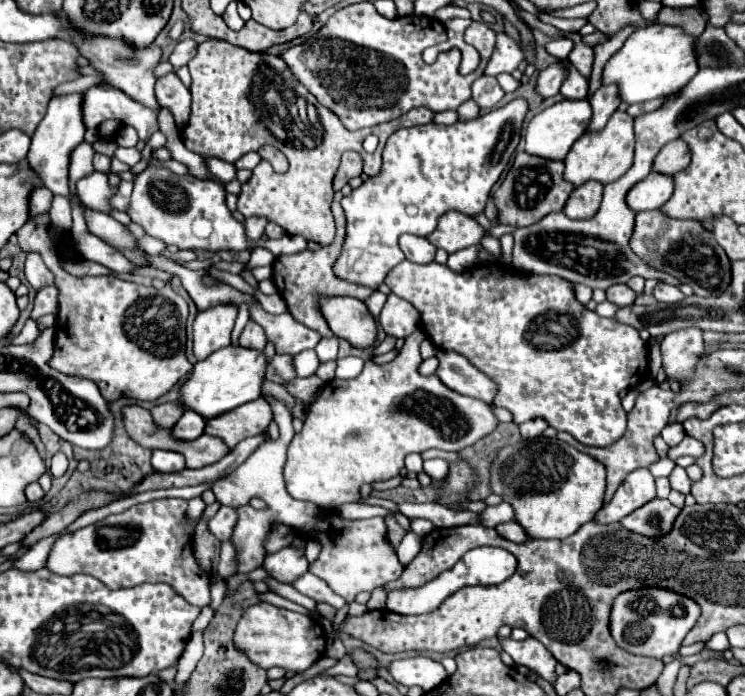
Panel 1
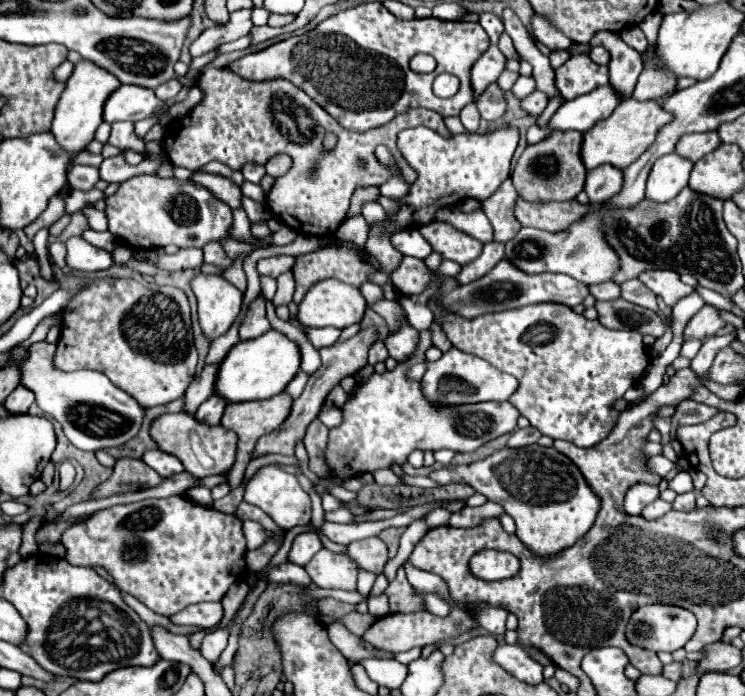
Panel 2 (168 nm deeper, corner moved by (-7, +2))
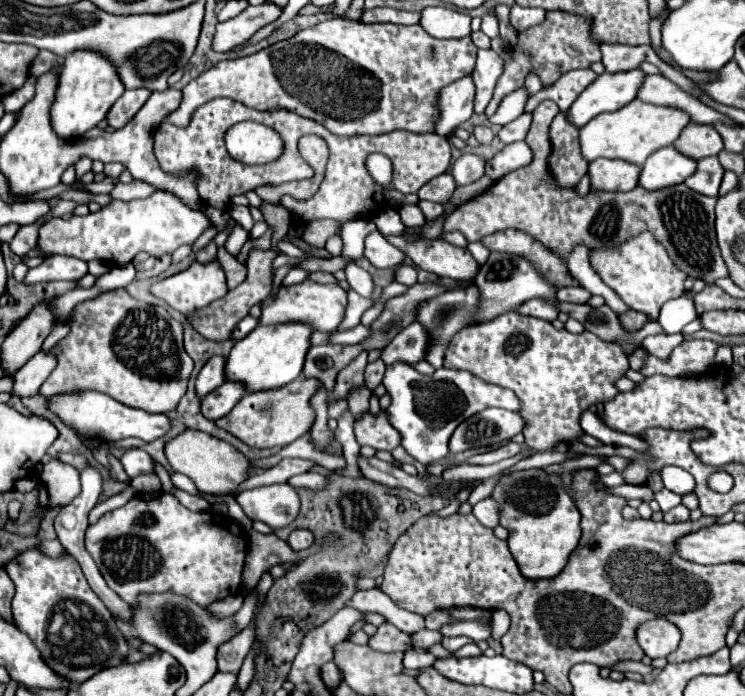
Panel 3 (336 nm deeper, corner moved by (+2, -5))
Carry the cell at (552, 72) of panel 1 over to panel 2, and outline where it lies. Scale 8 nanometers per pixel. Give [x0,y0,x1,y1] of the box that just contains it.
[522,88,548,116]

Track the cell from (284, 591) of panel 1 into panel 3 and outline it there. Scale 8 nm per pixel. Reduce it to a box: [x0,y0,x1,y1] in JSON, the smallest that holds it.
[403,649,435,669]

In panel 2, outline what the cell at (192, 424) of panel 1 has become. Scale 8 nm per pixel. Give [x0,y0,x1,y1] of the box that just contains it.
[194,396,224,426]

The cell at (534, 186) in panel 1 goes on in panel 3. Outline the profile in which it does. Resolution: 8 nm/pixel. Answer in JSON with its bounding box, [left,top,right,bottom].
[549,113,589,187]

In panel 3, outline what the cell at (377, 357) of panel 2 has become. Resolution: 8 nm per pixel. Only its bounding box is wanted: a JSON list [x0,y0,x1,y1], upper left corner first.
[365,359,385,391]

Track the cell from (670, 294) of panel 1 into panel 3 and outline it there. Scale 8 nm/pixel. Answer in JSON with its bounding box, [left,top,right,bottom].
[589,231,687,319]

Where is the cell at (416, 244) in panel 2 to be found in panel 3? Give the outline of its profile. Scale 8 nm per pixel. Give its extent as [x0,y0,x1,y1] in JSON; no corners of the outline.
[363,231,405,269]

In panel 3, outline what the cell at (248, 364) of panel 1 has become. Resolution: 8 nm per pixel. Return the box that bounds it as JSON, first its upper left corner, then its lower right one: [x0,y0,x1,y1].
[225,323,313,391]

